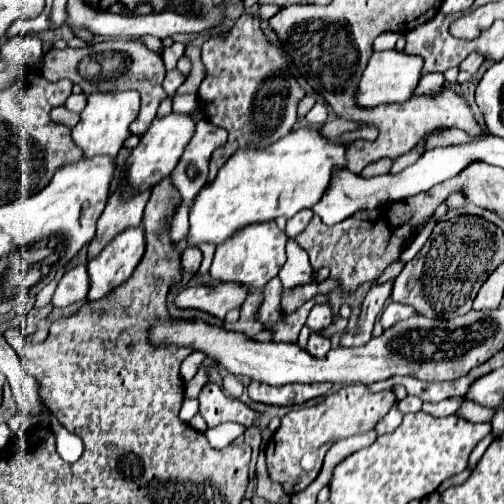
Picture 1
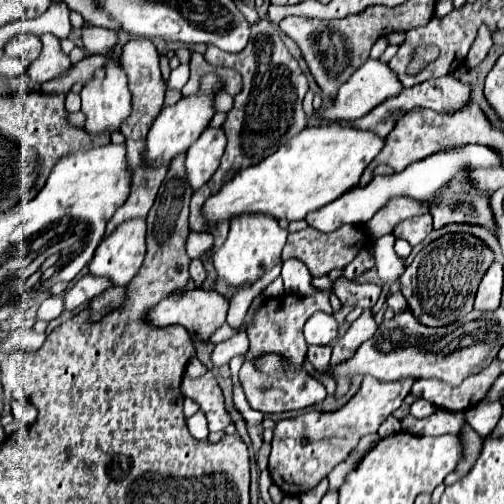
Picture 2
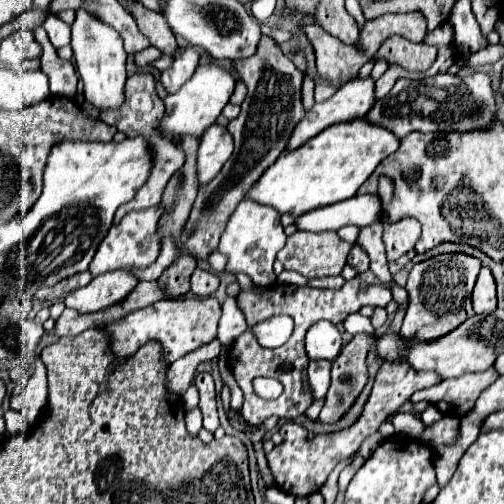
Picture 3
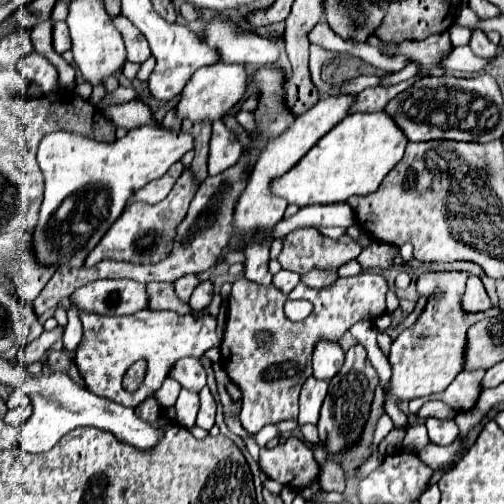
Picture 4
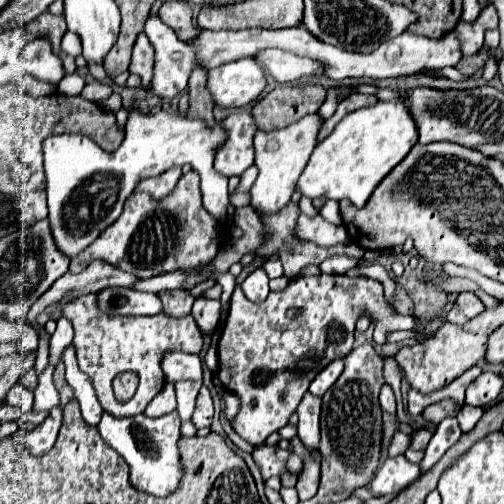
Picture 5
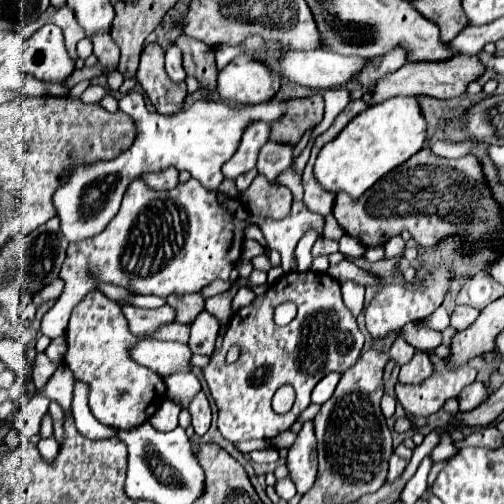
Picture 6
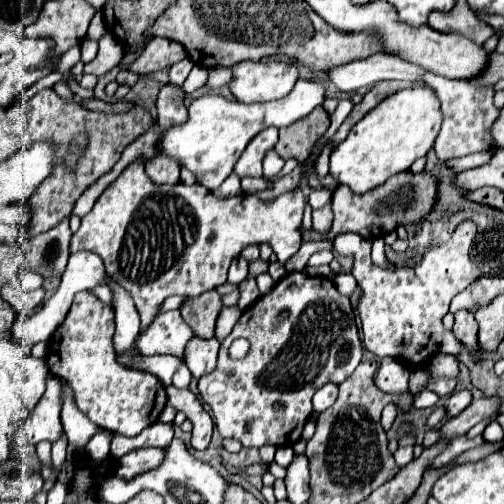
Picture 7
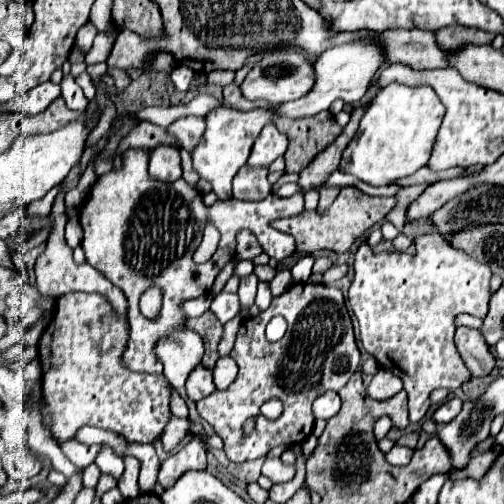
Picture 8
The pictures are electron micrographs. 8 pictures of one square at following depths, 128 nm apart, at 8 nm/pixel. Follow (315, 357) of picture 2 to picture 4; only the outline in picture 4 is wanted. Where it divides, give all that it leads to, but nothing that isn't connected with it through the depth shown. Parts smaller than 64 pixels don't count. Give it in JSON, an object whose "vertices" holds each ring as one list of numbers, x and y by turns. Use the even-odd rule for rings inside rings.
{"vertices":[[308,378,304,382,304,388,300,392,300,416,298,416,298,424,318,424,318,412,322,406,322,400,326,396,326,388,328,384,316,378]]}

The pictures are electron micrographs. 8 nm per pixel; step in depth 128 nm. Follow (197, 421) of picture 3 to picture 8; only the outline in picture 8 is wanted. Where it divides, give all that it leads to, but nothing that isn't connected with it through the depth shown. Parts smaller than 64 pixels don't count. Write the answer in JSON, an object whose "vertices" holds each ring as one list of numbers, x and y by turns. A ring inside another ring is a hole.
{"vertices":[[182,330,174,338,162,340,156,348,160,362,164,364,164,376,172,388,180,390,186,384,190,372,202,362,204,344,194,330]]}

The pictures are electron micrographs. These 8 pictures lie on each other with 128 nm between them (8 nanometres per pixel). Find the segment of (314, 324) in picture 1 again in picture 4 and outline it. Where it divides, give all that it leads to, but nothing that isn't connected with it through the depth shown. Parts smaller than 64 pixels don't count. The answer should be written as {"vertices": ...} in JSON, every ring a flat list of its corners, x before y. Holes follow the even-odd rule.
{"vertices":[[316,344,316,352,312,358,314,378,330,382,344,364,344,352,340,344]]}

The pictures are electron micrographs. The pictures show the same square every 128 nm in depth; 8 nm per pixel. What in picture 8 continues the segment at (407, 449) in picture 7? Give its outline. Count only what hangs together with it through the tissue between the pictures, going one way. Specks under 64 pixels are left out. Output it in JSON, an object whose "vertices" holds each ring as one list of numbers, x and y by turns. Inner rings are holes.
{"vertices":[[394,444,392,450,386,454,386,460,392,466,406,466,410,462,410,458,412,458,412,452,414,450,410,450,410,448,404,448,404,446]]}

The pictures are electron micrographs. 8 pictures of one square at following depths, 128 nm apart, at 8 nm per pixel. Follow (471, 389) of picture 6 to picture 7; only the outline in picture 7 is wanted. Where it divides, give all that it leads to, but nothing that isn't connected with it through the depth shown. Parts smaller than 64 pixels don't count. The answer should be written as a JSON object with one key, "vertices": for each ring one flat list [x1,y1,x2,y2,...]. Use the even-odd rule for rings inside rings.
{"vertices":[[460,390,460,392,452,392,448,398,446,398,446,416,452,418,452,416,458,416,468,404,472,402,472,392,470,390]]}

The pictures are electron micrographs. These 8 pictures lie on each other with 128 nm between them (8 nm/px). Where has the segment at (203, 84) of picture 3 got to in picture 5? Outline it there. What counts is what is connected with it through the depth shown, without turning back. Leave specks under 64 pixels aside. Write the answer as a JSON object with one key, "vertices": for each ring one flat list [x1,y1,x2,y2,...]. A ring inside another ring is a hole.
{"vertices":[[240,58,210,70,208,88,220,108,240,108,258,100,268,80,254,58]]}

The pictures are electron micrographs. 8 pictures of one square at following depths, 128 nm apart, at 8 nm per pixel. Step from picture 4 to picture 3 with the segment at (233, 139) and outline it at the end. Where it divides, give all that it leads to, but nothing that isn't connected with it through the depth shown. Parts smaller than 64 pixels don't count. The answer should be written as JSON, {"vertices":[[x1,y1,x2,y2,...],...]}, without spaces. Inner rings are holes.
{"vertices":[[212,124,200,138,200,148,198,148,198,180,200,184,212,180,224,162,230,158,234,150,234,142,230,132,220,126]]}

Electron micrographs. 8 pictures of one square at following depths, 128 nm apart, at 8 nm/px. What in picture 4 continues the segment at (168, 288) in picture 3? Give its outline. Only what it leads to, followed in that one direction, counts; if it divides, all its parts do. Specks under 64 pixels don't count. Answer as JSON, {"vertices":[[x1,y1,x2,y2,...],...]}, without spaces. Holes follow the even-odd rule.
{"vertices":[[188,274,188,276,182,276,180,280,176,280,174,284,176,284,176,294,180,298,190,298,190,294,194,292,196,284,200,284,200,280,198,280,198,276]]}

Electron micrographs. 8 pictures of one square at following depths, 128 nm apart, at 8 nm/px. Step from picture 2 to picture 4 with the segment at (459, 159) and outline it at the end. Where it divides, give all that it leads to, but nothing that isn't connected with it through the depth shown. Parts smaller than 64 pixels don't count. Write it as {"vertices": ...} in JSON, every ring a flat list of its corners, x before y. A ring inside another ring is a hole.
{"vertices":[[316,204,316,206,308,206,308,208,300,208,298,214,294,214,292,218,284,218,276,224,276,228,272,228,270,236,272,240,282,238,284,234,300,228,300,226,342,226,342,228,350,228,352,224,352,210,350,206,344,204]]}

